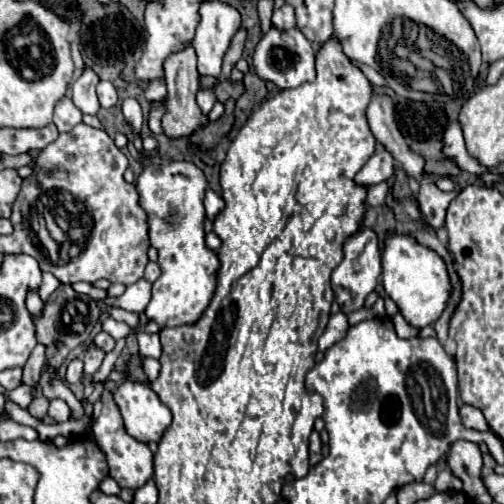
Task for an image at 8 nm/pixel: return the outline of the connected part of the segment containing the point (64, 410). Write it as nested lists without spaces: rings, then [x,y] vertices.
[[[52,399],[50,409],[48,409],[48,417],[52,417],[54,421],[66,421],[70,417],[70,409],[62,399]]]

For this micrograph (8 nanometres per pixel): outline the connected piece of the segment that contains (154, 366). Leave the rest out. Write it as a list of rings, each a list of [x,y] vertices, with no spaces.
[[[142,357],[142,371],[146,373],[148,381],[154,381],[158,377],[158,371],[160,371],[160,363],[156,359],[150,359],[150,357]]]

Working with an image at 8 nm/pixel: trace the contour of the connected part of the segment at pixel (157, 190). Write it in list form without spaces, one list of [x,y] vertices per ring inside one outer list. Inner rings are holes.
[[[190,161],[150,165],[138,177],[140,205],[148,213],[150,243],[158,249],[162,269],[162,275],[152,287],[152,301],[146,307],[146,315],[162,327],[194,323],[208,307],[214,293],[218,257],[204,243],[204,191],[206,177]]]

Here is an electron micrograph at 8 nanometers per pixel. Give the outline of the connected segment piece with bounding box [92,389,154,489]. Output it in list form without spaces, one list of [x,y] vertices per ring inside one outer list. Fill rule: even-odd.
[[[104,389],[104,393],[100,395],[100,399],[94,403],[94,413],[92,413],[92,431],[94,437],[98,441],[98,447],[102,449],[102,453],[106,455],[108,461],[108,469],[110,469],[110,477],[120,485],[120,487],[128,487],[128,489],[138,489],[142,487],[146,481],[152,479],[154,471],[152,471],[152,451],[148,447],[148,443],[136,441],[134,437],[130,437],[124,429],[124,419],[118,411],[118,405],[114,401],[112,391]]]

